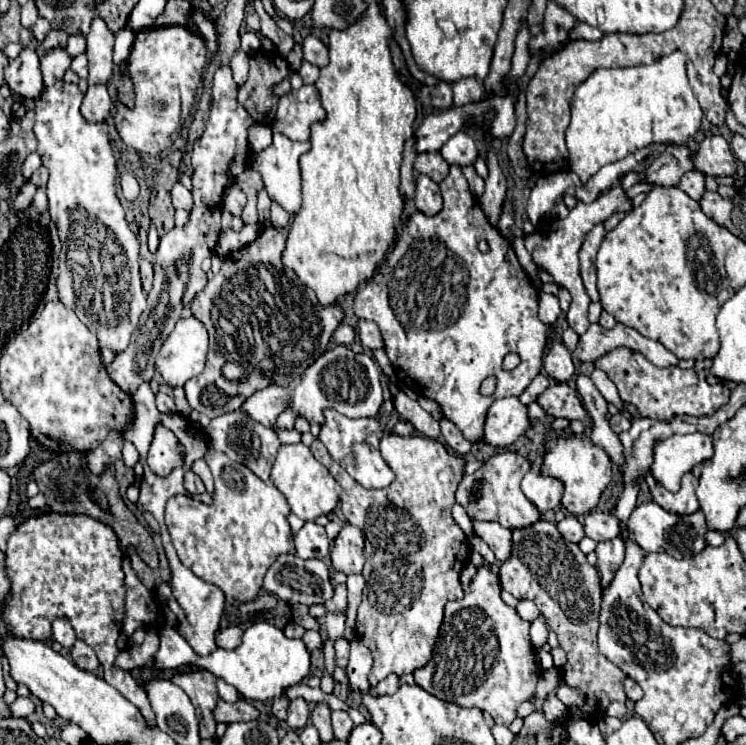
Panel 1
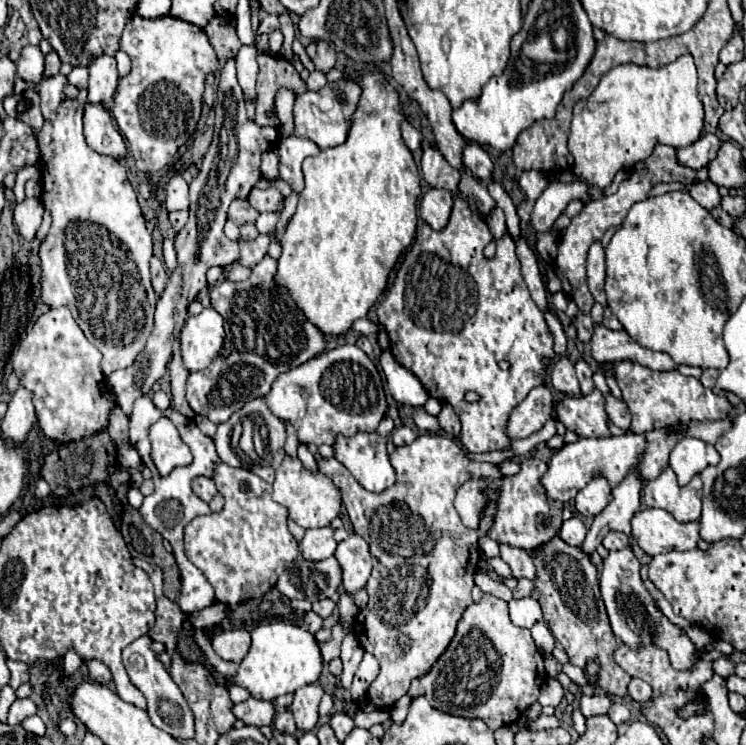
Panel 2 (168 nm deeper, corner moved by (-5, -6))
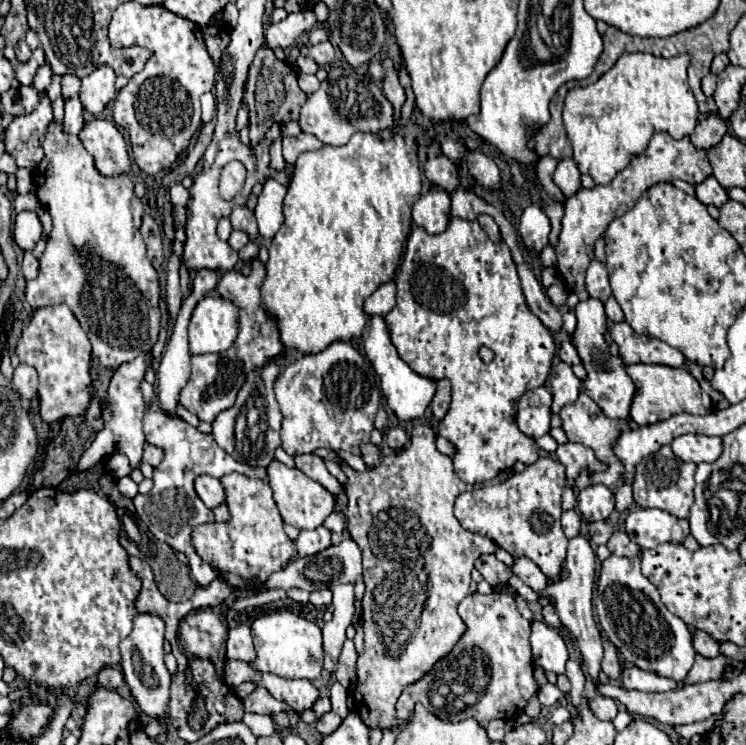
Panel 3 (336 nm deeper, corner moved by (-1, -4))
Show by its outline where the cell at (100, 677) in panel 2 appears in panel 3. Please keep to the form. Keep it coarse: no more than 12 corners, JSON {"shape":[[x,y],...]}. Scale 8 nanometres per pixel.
{"shape":[[116,668],[98,672],[98,684],[118,688],[124,676]]}

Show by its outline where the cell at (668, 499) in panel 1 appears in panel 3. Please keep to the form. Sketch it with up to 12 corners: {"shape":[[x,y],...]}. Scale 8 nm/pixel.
{"shape":[[670,446],[642,458],[634,502],[688,518],[694,462]]}

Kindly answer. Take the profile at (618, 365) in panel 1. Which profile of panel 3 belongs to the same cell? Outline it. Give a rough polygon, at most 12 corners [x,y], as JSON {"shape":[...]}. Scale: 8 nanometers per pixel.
{"shape":[[632,364],[630,416],[638,426],[682,412],[704,415],[711,398],[684,368]]}

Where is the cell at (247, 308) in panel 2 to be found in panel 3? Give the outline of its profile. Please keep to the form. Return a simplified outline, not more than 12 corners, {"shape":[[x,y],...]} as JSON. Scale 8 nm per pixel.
{"shape":[[226,272],[218,294],[240,308],[226,352],[192,356],[180,404],[204,422],[234,406],[246,372],[284,354],[260,286]]}

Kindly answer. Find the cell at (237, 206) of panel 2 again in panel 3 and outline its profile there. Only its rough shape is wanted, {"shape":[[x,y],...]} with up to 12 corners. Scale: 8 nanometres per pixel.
{"shape":[[246,206],[230,214],[233,229],[244,230],[252,240],[258,236],[256,218]]}

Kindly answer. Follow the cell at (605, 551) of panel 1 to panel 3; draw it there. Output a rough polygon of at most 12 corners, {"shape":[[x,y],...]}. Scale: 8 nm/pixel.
{"shape":[[640,558],[602,562],[592,600],[626,662],[682,680],[688,626],[642,574]]}

